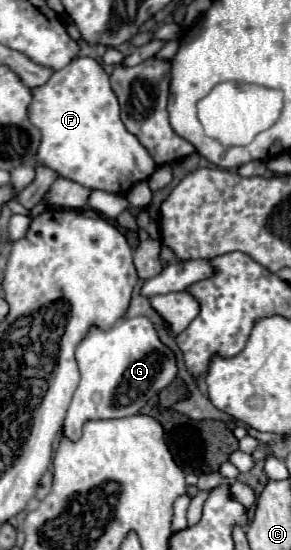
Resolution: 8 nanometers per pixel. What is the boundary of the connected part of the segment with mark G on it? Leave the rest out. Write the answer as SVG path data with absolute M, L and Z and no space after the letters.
M143 316L121 320L105 332L91 328L77 346L75 358L81 380L63 422L63 436L73 442L81 438L81 428L89 420L135 416L159 390L169 386L177 374L175 354L159 342L153 324Z

